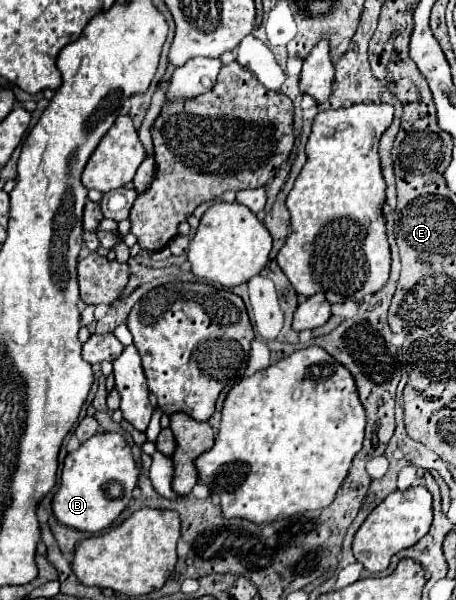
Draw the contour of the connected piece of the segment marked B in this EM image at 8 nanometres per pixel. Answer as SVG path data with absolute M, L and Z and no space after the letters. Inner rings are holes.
M95 434L91 440L81 444L75 452L67 454L61 472L61 486L53 496L53 514L55 518L75 530L97 534L109 528L119 514L127 508L129 500L133 498L131 492L137 486L139 468L133 460L131 446L121 434ZM109 484L121 484L123 494L119 498L109 496Z

